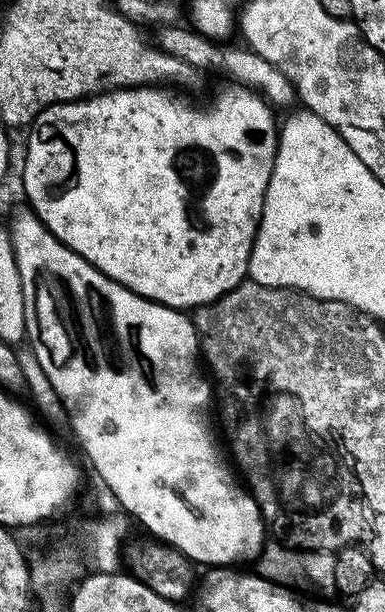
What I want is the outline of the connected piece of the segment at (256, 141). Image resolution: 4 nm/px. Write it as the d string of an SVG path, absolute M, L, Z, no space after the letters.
M236 82L226 83L226 88L210 102L209 108L192 108L172 96L172 91L161 86L144 88L123 88L104 94L90 96L83 100L72 100L70 104L53 104L34 118L29 132L29 145L25 148L25 169L21 172L21 184L25 187L28 207L36 216L71 250L75 250L89 264L93 264L107 278L116 284L129 288L143 298L153 300L168 308L196 310L202 304L209 304L227 294L242 280L249 270L249 255L253 239L261 225L261 211L273 163L277 157L279 139L278 121L273 121L274 109L260 92L246 88Z

